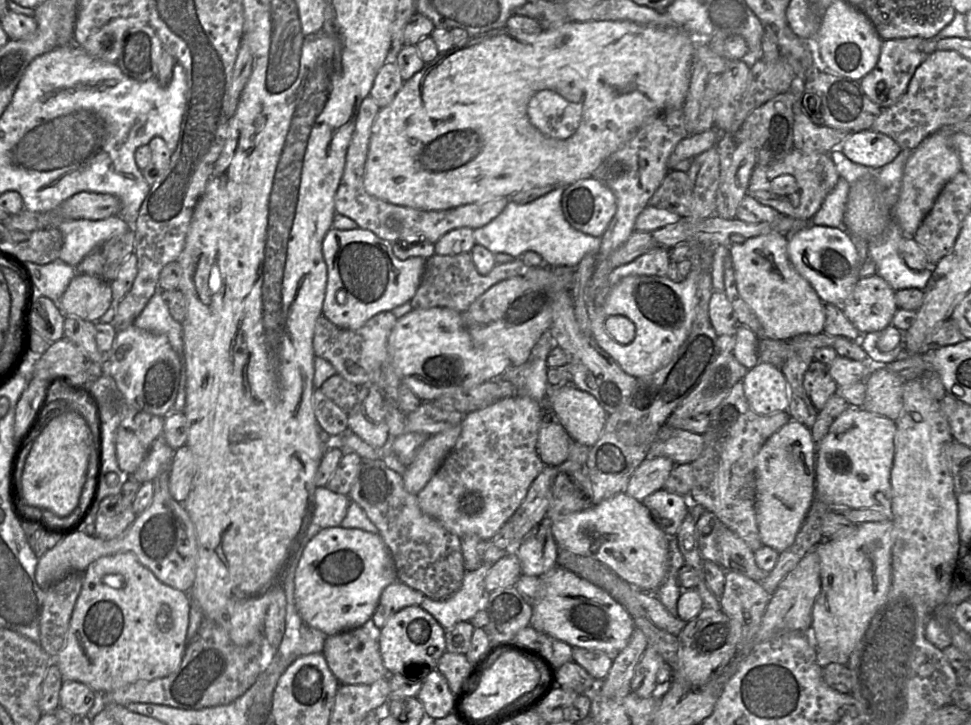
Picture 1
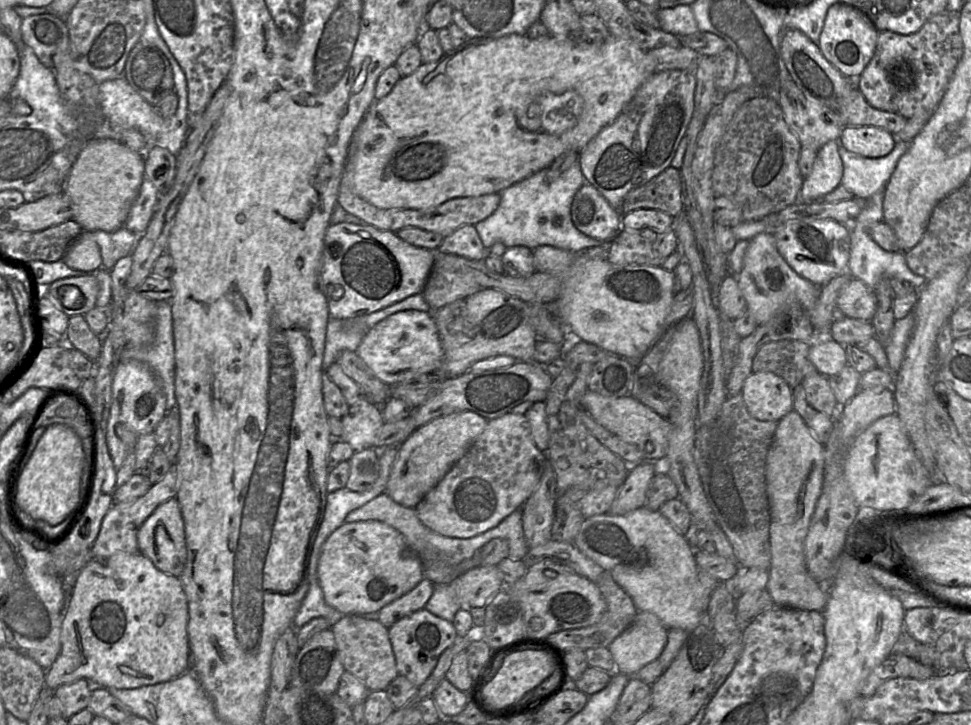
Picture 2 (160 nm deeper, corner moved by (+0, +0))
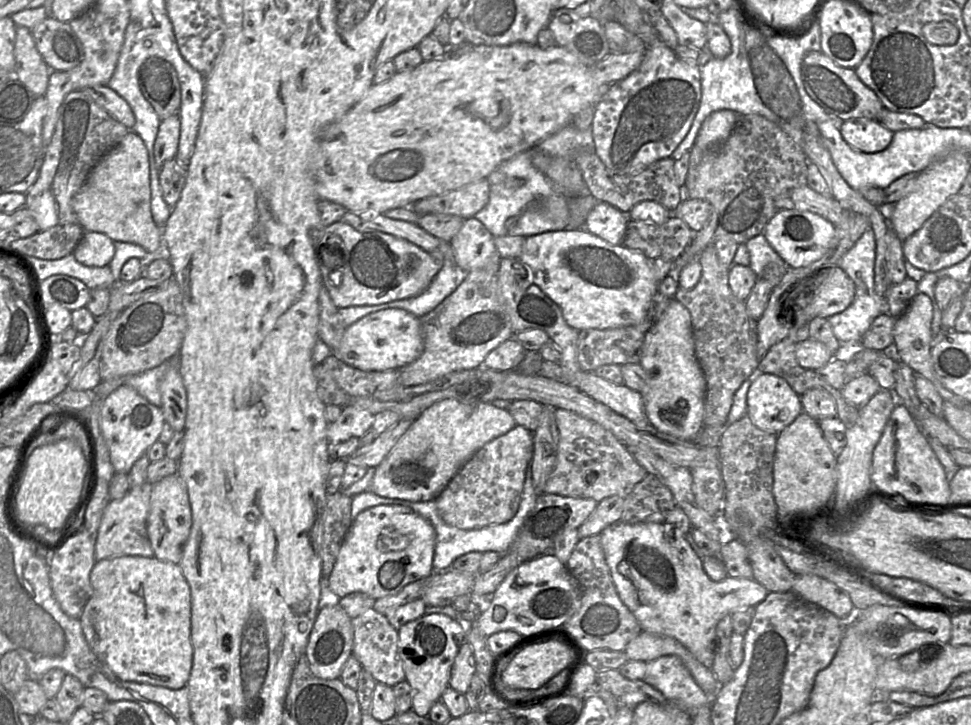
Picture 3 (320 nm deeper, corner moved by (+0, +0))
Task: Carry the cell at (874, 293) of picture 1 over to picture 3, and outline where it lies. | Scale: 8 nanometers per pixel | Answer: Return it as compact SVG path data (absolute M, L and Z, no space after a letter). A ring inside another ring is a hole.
M838 266L821 269L811 278L809 276L802 282L803 288L810 281L810 301L804 308L805 314L810 322L816 317L829 318L841 313L854 300L855 284L849 276Z

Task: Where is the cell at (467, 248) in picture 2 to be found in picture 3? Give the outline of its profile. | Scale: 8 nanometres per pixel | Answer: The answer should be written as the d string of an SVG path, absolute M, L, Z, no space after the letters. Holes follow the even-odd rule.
M476 218L465 219L449 243L454 251L455 263L466 273L476 269L498 273L502 257L494 245L494 236Z

